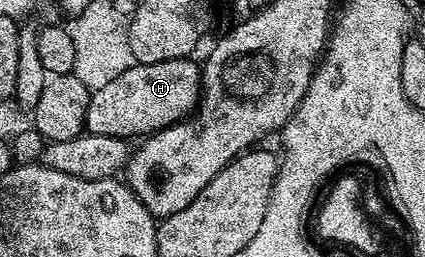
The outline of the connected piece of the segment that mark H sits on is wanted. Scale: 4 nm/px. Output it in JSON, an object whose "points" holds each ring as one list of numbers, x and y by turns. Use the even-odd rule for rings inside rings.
{"points":[[194,58,136,64,112,82,90,93,85,131,92,136,145,138,162,128,187,119,198,107,202,87,199,61]]}

